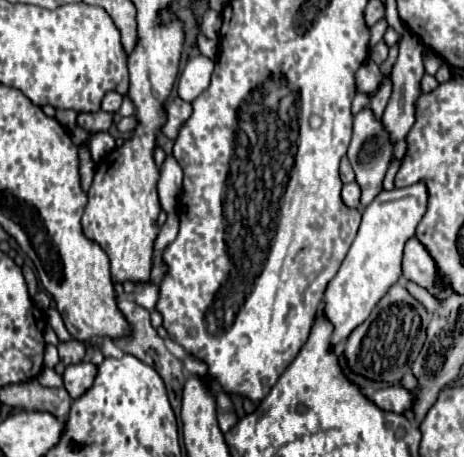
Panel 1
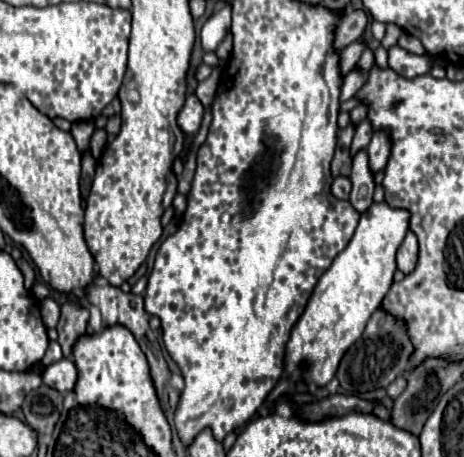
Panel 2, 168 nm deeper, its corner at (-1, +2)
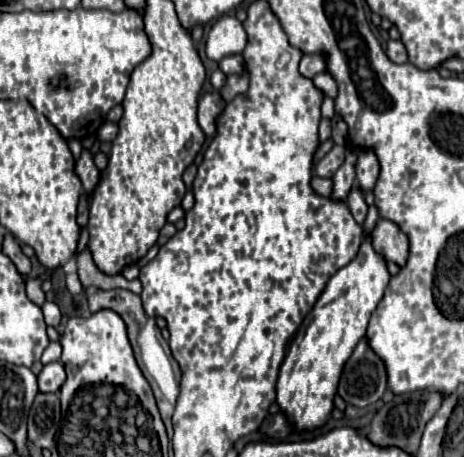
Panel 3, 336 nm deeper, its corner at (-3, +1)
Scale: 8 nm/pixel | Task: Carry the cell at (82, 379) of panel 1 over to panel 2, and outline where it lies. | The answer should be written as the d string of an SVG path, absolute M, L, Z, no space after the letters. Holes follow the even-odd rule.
M62 359L44 369L42 381L60 393L68 393L78 381L78 369L72 359Z

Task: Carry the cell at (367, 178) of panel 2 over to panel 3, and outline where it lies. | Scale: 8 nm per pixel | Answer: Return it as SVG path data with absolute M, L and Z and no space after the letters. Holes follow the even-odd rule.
M358 186L352 188L352 192L350 192L346 204L348 204L348 208L350 208L354 220L356 220L358 224L362 224L364 218L366 218L366 210L368 210L368 206L366 206L364 196L362 196L362 190L358 190Z

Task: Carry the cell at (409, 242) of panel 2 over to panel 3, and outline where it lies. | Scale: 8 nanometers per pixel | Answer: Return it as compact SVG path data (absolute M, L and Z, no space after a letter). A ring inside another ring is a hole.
M378 218L378 222L376 222L376 226L374 226L370 236L372 236L374 250L384 260L392 260L398 266L406 264L406 258L408 258L408 238L406 238L406 234L402 234L402 230L392 220Z

